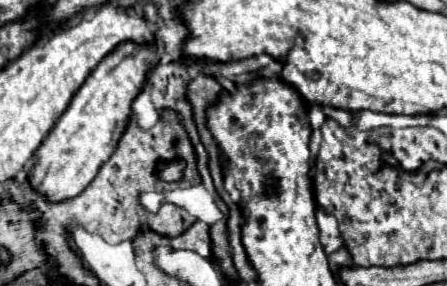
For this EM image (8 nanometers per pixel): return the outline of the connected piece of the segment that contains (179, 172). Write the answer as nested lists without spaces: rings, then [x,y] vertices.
[[[174,157],[174,159],[168,159],[168,161],[160,159],[156,163],[156,175],[158,175],[158,179],[160,181],[168,181],[168,183],[170,181],[180,181],[184,177],[184,169],[186,169],[186,163],[180,157]]]

